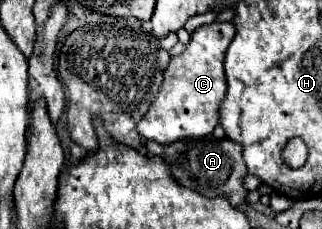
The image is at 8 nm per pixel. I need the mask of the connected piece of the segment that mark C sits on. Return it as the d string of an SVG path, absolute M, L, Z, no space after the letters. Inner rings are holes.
M218 21L200 25L192 33L184 53L170 59L158 97L138 123L138 133L142 139L168 145L188 137L204 137L214 131L220 121L220 103L226 95L224 55L234 39L234 33L236 29L232 23Z

